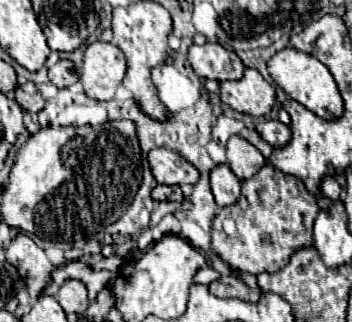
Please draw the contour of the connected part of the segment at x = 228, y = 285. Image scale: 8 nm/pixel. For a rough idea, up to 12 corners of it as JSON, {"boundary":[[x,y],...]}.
{"boundary":[[221,276],[209,290],[221,298],[257,302],[249,286],[233,276]]}

